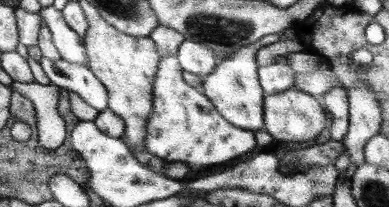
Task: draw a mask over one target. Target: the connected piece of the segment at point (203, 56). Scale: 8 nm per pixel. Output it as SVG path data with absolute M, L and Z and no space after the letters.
M185 39L175 53L183 71L208 76L215 69L218 60L216 54L204 44Z

